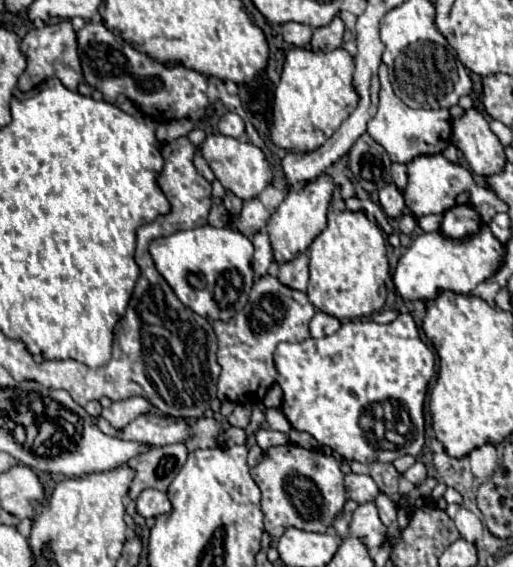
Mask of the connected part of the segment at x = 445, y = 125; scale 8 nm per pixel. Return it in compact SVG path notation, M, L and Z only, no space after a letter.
M382 63L380 65L380 103L378 103L378 113L370 119L368 123L368 133L372 139L376 139L390 159L394 163L408 163L418 155L432 155L432 153L442 153L446 145L450 143L450 113L448 109L410 109L404 105L396 95L390 79L388 79L388 67Z

